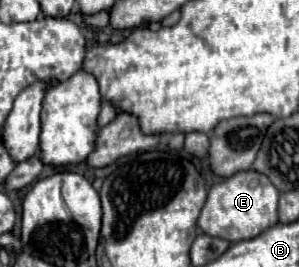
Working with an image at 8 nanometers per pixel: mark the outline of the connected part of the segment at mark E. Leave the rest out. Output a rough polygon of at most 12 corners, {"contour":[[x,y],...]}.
{"contour":[[256,170],[210,188],[208,236],[254,238],[278,222],[280,192]]}

